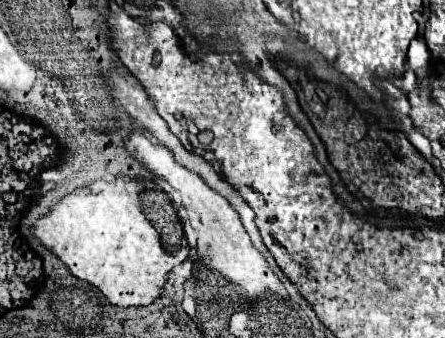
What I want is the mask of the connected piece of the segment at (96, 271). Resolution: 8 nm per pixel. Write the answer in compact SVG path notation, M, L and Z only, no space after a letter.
M128 176L92 180L62 196L30 230L74 276L96 286L108 302L122 308L148 306L158 298L166 274L188 256L186 240L174 254L162 248L160 234L144 216L140 204L140 194L148 186L146 180Z

